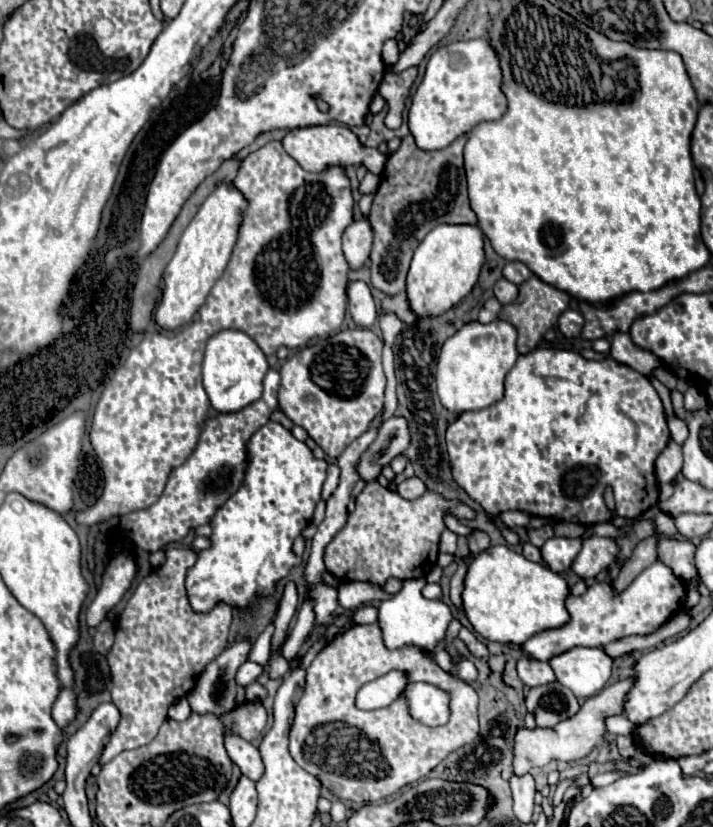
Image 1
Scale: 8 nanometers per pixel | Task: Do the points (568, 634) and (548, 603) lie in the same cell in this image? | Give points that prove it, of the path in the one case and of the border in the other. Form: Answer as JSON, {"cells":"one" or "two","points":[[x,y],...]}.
{"cells":"two","points":[[526,642],[534,634],[542,632],[542,630],[549,630],[550,628],[559,628],[570,620],[570,615],[565,605],[566,598],[569,595]]}

